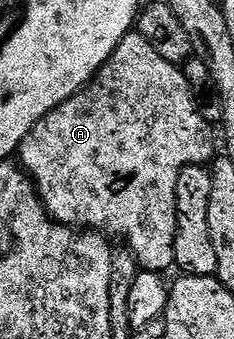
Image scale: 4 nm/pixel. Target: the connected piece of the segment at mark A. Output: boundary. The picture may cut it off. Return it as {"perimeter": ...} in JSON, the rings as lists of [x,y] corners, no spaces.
{"perimeter":[[[133,30],[122,38],[122,42],[118,42],[114,54],[106,58],[104,65],[92,75],[91,80],[80,91],[74,93],[66,102],[62,102],[62,106],[50,110],[50,114],[46,114],[46,118],[42,118],[33,126],[30,134],[26,134],[18,149],[18,163],[36,185],[44,209],[56,223],[73,230],[103,230],[109,237],[125,236],[128,239],[127,251],[132,253],[143,271],[164,274],[167,273],[168,267],[171,269],[176,263],[174,242],[178,226],[178,174],[182,174],[186,166],[207,165],[217,155],[218,140],[217,137],[216,140],[212,137],[212,128],[213,125],[204,117],[201,105],[192,92],[190,82],[186,82],[183,67],[166,62],[166,58],[162,58],[162,54],[158,54],[158,50],[154,50],[154,46],[150,46],[150,42],[142,38],[139,30]]]}

